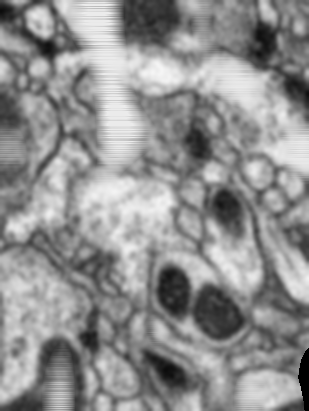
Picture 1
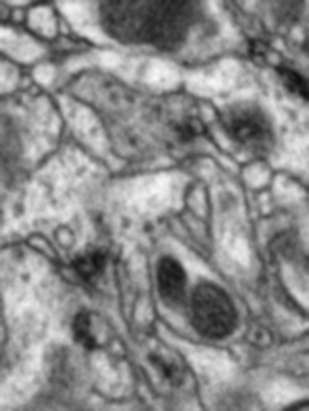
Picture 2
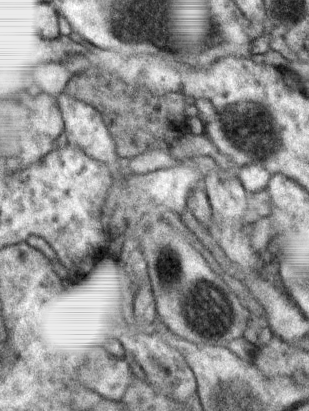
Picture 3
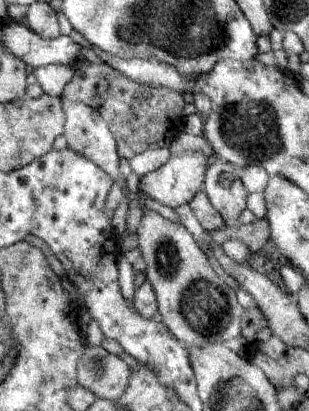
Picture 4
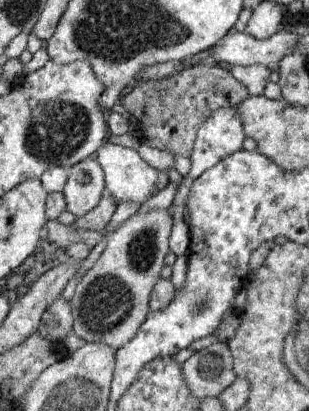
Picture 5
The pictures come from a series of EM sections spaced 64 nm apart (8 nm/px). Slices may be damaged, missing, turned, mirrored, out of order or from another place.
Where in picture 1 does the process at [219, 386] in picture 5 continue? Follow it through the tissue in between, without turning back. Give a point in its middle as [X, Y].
[120, 378]

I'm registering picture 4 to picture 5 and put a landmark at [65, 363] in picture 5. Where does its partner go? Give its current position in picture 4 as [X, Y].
[243, 363]

